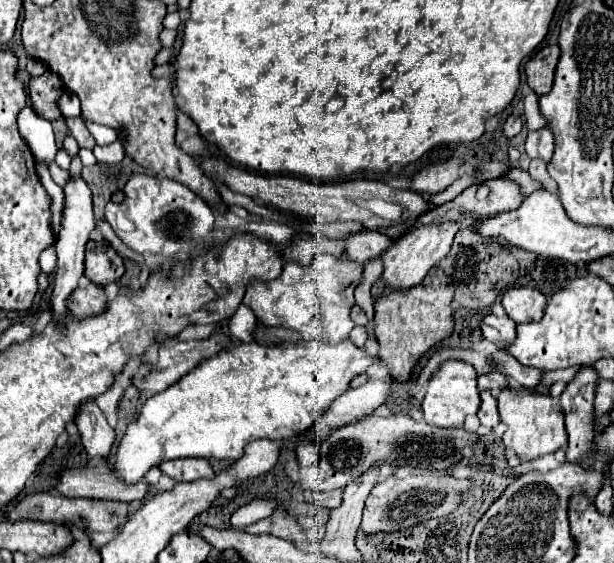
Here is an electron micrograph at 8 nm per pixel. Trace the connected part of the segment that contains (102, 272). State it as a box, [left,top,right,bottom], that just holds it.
[85,241,123,287]

